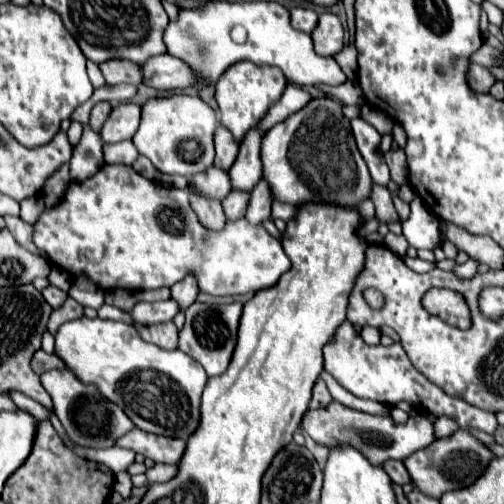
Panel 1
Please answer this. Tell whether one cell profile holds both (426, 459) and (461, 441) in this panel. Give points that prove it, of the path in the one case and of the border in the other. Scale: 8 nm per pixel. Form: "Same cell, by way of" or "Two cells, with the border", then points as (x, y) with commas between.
Same cell, by way of (443, 450)

